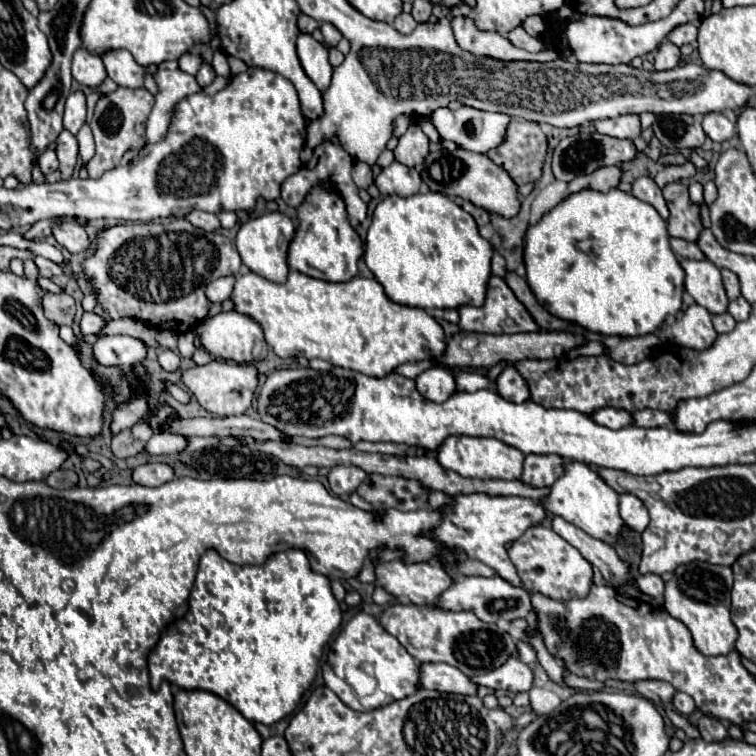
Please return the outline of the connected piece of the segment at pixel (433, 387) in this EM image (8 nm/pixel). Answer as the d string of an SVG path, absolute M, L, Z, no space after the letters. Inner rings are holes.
M429 367L429 369L425 369L415 379L415 383L417 383L417 391L425 399L429 399L433 403L443 403L457 391L455 377L445 367Z

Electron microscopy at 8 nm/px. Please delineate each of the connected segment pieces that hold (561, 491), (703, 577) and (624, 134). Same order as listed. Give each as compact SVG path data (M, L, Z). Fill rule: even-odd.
M567 461L563 465L563 475L549 487L549 493L541 497L541 505L549 513L567 519L575 527L605 543L617 541L619 531L623 527L623 519L619 517L619 495L587 463Z
M693 561L677 567L673 579L665 583L665 611L689 627L693 643L703 655L729 655L735 649L737 627L729 617L731 589L733 569L707 561Z
M621 115L611 119L601 119L595 123L597 133L617 137L617 139L631 139L635 141L641 137L641 121L639 115Z

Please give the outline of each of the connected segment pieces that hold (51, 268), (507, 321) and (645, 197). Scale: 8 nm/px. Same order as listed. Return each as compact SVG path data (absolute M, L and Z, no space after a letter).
M35 257L33 259L35 261L35 265L37 265L37 271L39 271L39 277L53 277L53 275L61 275L63 271L59 269L59 265L55 265L53 261L49 261L49 259L45 259L45 257Z
M491 277L489 287L487 287L487 299L483 307L459 307L459 327L467 331L477 331L477 333L493 333L493 335L511 335L511 333L535 333L541 331L541 327L533 321L531 313L517 301L513 291L507 287L507 283L501 277Z
M639 177L633 181L633 189L631 189L631 195L653 205L657 209L657 213L667 219L669 217L669 209L667 209L667 203L661 195L661 189L657 187L657 183L651 179L651 177Z

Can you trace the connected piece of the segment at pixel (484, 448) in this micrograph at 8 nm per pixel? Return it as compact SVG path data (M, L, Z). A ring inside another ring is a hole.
M449 435L443 445L435 449L437 461L441 467L457 471L463 477L475 477L475 479L505 479L513 481L521 475L523 465L523 453L511 445L505 445L497 439L489 437L465 437L465 435Z

